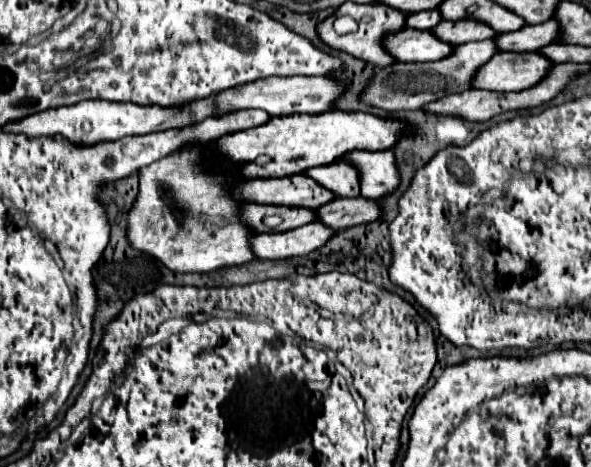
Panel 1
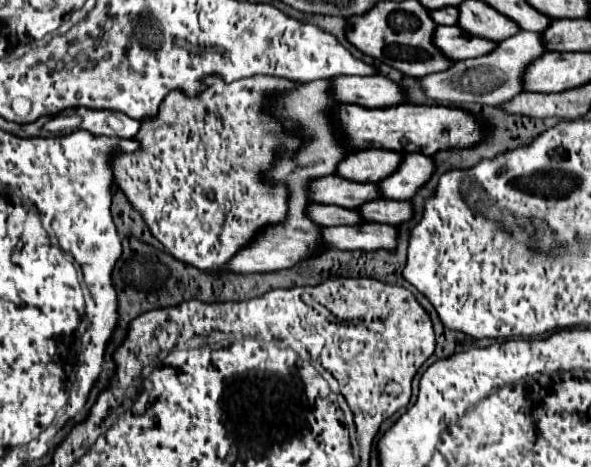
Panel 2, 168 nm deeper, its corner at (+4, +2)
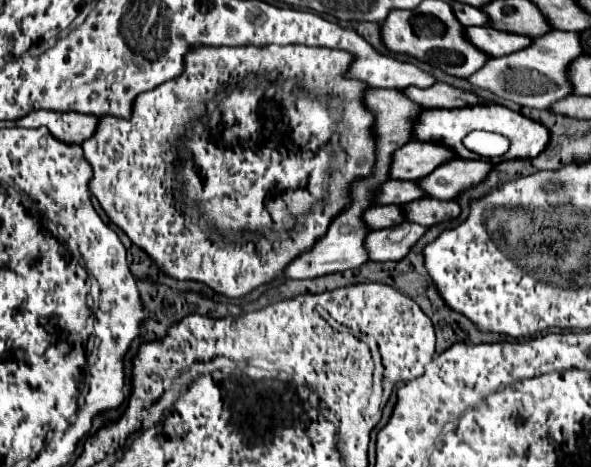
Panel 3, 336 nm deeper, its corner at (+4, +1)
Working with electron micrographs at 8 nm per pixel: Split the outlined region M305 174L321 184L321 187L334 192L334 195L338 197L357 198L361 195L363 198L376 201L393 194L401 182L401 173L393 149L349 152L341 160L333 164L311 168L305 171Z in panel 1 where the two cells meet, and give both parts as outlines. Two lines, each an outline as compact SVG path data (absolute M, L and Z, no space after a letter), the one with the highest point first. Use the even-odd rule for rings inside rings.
M391 150L354 151L343 156L360 170L360 195L379 200L390 196L401 182L401 173Z
M341 159L333 164L311 168L305 174L338 197L360 196L360 170L352 162Z

